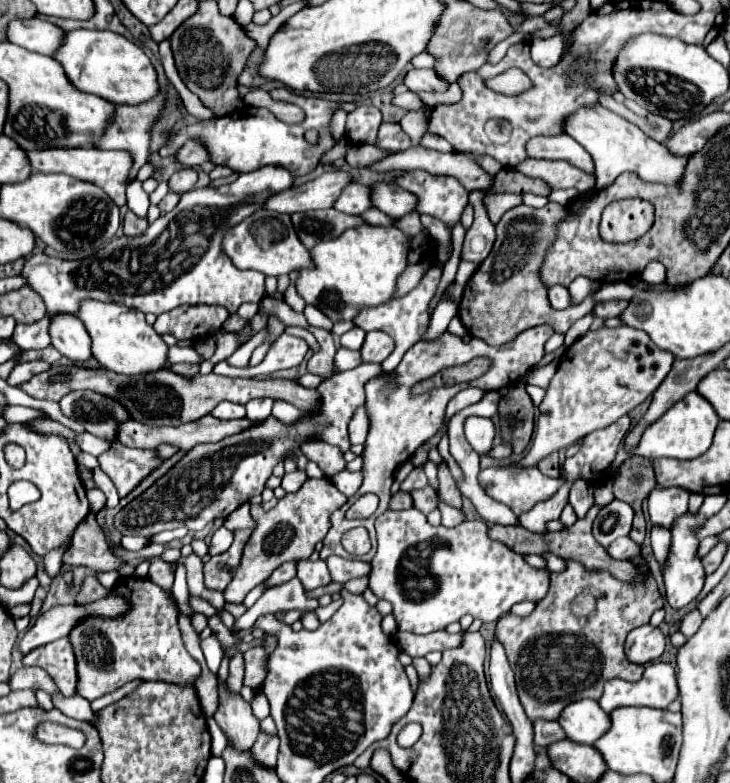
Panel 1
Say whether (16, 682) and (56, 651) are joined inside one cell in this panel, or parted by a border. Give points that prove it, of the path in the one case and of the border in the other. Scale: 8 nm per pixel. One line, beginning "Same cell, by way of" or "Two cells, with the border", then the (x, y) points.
Two cells, with the border (24, 666), (42, 667), (43, 670), (47, 671), (47, 674), (51, 675), (51, 678), (54, 678), (61, 693)

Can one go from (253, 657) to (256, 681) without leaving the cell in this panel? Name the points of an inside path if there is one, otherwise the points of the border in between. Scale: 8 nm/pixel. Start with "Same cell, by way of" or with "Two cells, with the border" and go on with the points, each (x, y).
Same cell, by way of (255, 669)

